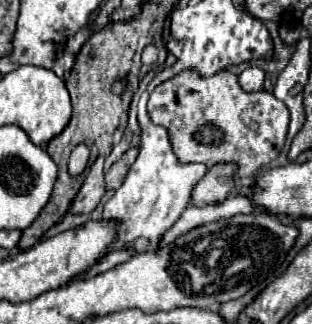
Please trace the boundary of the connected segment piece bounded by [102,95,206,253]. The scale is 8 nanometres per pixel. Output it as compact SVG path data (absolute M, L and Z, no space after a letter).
M148 95L140 97L138 103L138 123L142 127L140 153L130 167L124 183L114 191L110 201L104 205L102 219L118 221L116 229L116 249L130 249L132 253L158 251L162 235L180 219L184 209L190 203L190 193L194 185L204 177L206 167L202 163L182 165L172 153L168 131L160 125L154 125L146 113Z

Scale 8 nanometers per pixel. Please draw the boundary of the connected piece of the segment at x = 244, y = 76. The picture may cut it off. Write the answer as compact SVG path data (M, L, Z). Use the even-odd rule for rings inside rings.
M248 67L240 73L240 85L244 91L260 91L264 87L266 73L260 67Z

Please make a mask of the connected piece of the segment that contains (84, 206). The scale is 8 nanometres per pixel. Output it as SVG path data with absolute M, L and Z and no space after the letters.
M98 157L94 161L94 165L90 167L90 173L82 185L82 189L78 191L70 213L90 213L96 209L96 205L100 203L100 199L106 193L106 185L104 185L104 157Z

